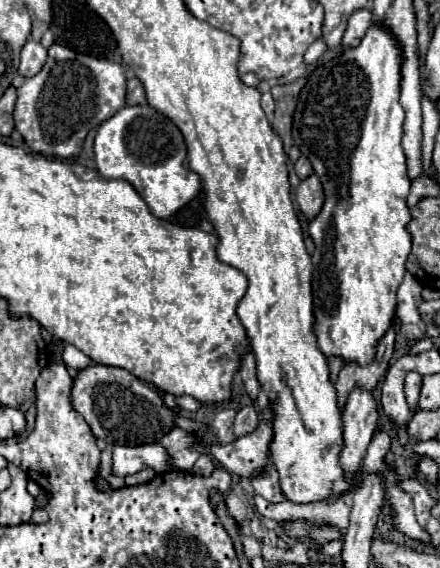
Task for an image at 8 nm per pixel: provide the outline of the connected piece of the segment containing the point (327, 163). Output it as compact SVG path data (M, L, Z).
M372 23L358 47L344 47L342 53L314 67L300 91L292 125L294 145L312 163L326 195L322 211L308 227L316 243L316 251L312 253L312 295L318 347L326 357L340 355L344 361L356 361L360 365L372 361L376 343L392 325L396 291L406 273L404 263L412 249L412 239L406 231L410 223L410 209L406 203L410 177L406 153L402 149L404 109L398 103L400 81L402 47L388 27Z

